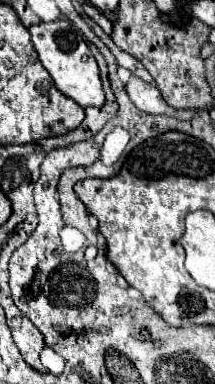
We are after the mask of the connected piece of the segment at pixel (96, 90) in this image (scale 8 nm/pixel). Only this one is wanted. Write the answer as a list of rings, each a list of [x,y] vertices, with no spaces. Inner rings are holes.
[[[68,20],[40,22],[36,26],[30,26],[28,32],[32,36],[32,44],[34,44],[34,48],[36,48],[38,56],[40,56],[42,66],[52,76],[56,88],[62,94],[70,96],[82,108],[88,108],[88,106],[100,108],[106,102],[102,82],[100,82],[100,74],[98,74],[96,58],[92,56],[88,44],[84,42],[82,34],[78,32],[78,28],[72,22],[68,22]]]

